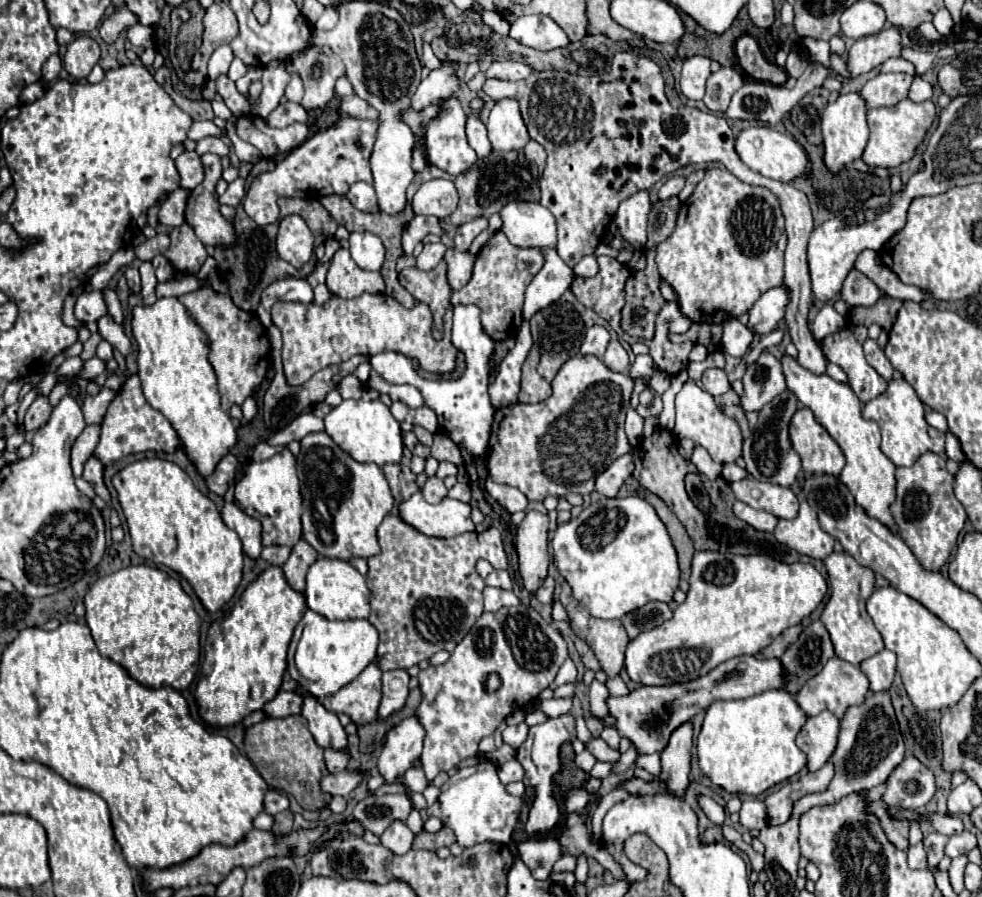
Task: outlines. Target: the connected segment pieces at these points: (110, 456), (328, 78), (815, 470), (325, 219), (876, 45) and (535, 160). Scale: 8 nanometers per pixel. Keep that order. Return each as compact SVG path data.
M131 375L123 387L117 391L115 399L111 401L105 419L101 423L101 439L95 449L95 457L103 465L111 465L127 455L145 453L145 451L157 451L157 453L173 453L177 447L181 447L179 435L173 429L173 425L167 421L167 417L159 411L155 411L141 391L141 379L137 375Z
M311 45L293 59L293 67L303 79L305 97L301 105L305 109L325 107L335 95L335 81L345 73L345 65L329 47Z
M799 409L791 417L789 439L799 453L803 471L811 475L839 475L845 467L845 455L833 437L815 421L809 409Z
M279 197L279 209L281 215L297 213L303 217L303 221L309 225L313 235L317 237L317 243L323 243L325 237L335 235L337 223L333 217L325 211L325 207L315 199L291 199L291 197Z
M887 27L877 35L863 37L849 49L849 71L851 75L869 73L871 69L883 65L891 57L901 57L901 33L897 27Z
M529 141L521 151L497 153L479 159L469 171L455 177L455 187L459 191L459 207L447 219L451 225L463 225L477 217L491 217L499 213L499 207L511 201L539 201L539 177L545 167L545 149L537 141Z

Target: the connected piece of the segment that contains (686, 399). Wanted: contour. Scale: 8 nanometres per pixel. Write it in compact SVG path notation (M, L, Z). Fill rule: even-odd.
M687 381L683 385L683 389L677 393L675 397L675 409L677 409L677 421L675 421L675 435L679 439L691 439L697 445L703 445L711 459L715 463L735 463L741 457L741 449L743 449L743 435L741 435L741 427L739 423L725 415L713 401L713 395L709 395L707 391L699 389L695 383Z

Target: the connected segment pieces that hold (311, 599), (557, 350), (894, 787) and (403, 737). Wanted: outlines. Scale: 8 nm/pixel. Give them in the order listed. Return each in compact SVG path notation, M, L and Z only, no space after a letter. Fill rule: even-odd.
M317 559L307 573L307 589L305 589L307 607L327 619L367 619L371 613L369 607L369 587L365 577L341 559Z
M557 301L533 315L531 335L535 343L523 365L523 379L519 393L521 403L539 403L551 395L551 381L557 375L557 371L563 367L563 363L579 353L579 347L585 339L585 327L581 315L575 311L571 303Z
M907 755L903 763L889 775L883 801L891 807L915 811L925 807L935 795L935 777L913 755Z
M415 715L403 719L397 727L393 727L387 733L387 741L379 753L379 765L377 765L387 785L395 783L397 777L403 777L403 773L419 761L423 749L423 737L425 731Z

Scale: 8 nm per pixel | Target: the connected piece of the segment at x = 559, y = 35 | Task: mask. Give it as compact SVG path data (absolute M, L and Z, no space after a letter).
M527 15L511 23L509 37L519 41L525 47L551 51L557 47L567 47L569 39L565 31L547 15Z

